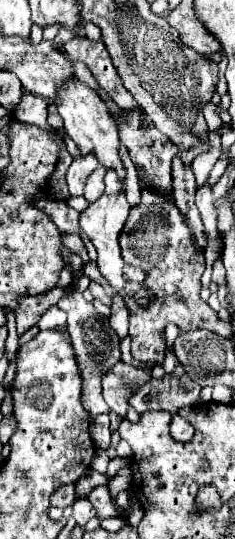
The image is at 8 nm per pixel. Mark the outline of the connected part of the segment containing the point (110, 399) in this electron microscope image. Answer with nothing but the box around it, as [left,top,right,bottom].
[103,361,153,417]

